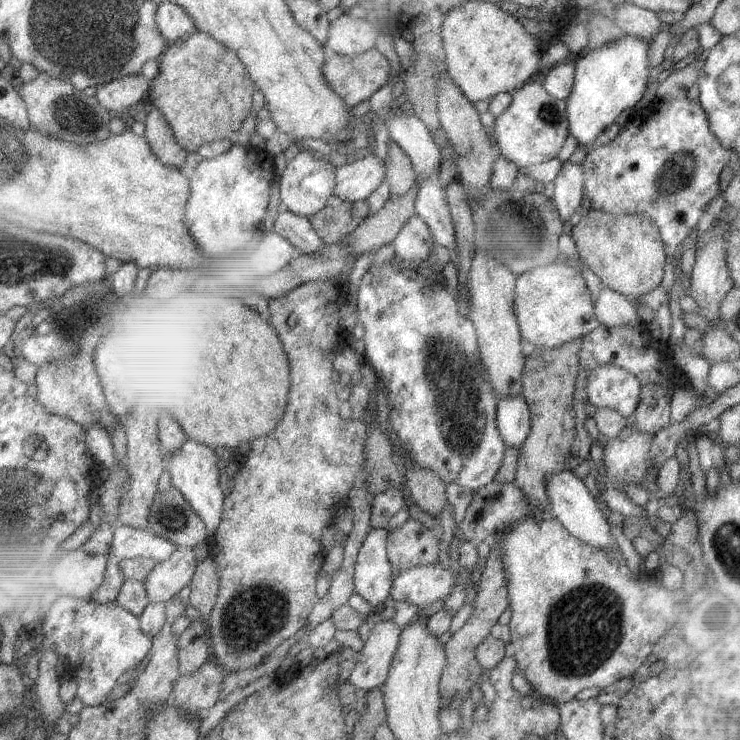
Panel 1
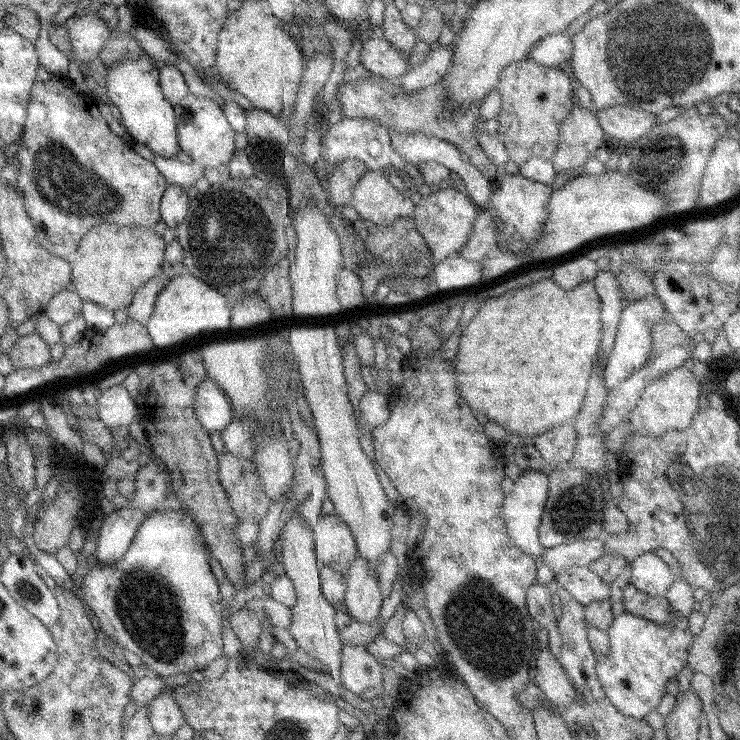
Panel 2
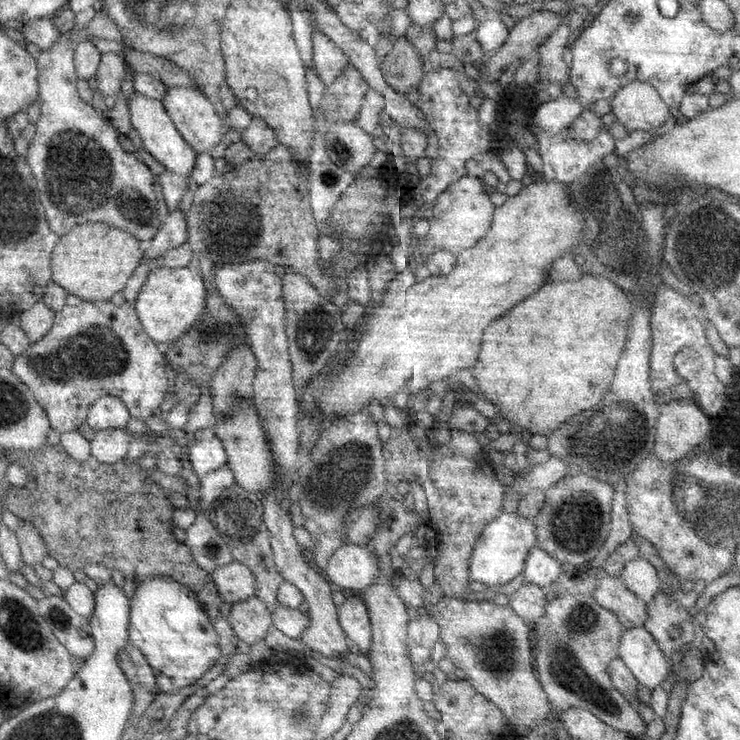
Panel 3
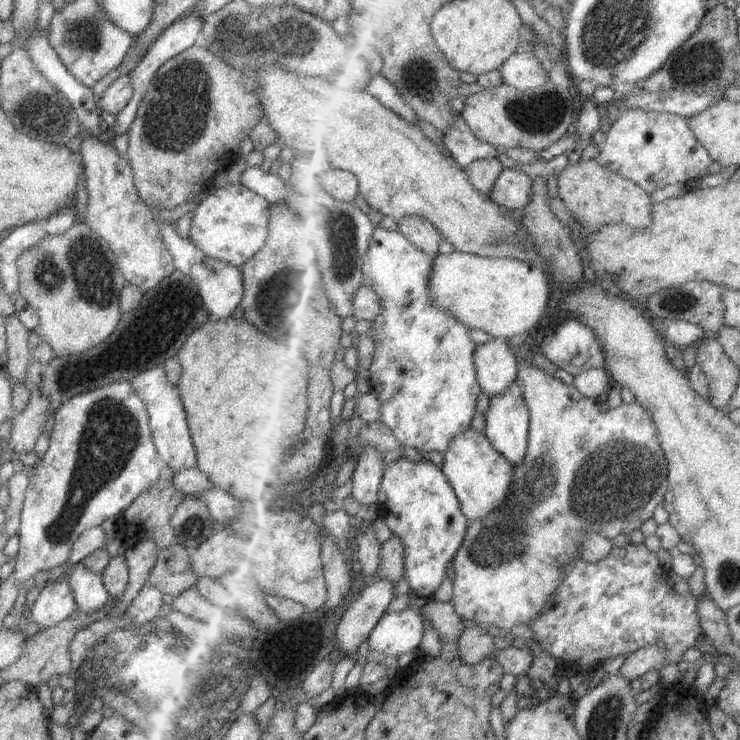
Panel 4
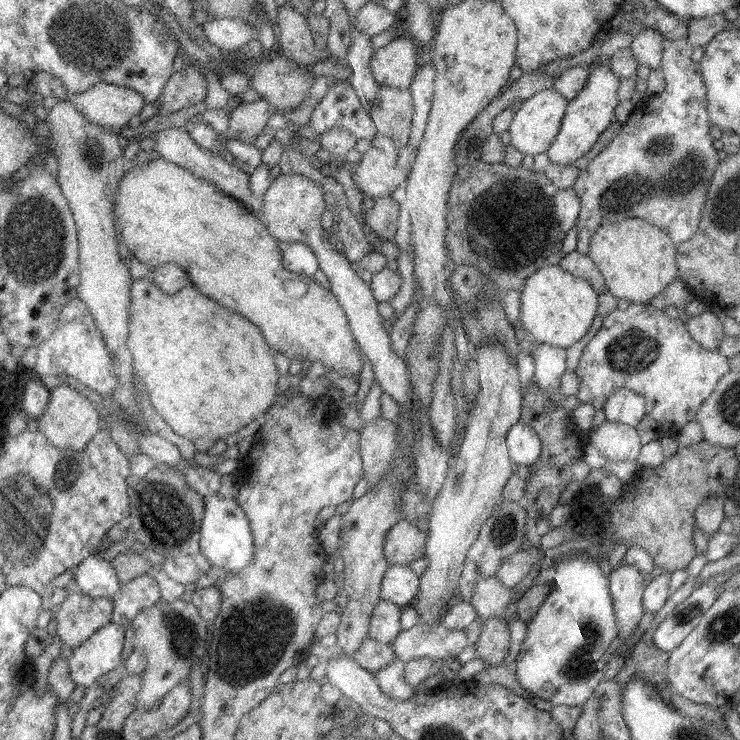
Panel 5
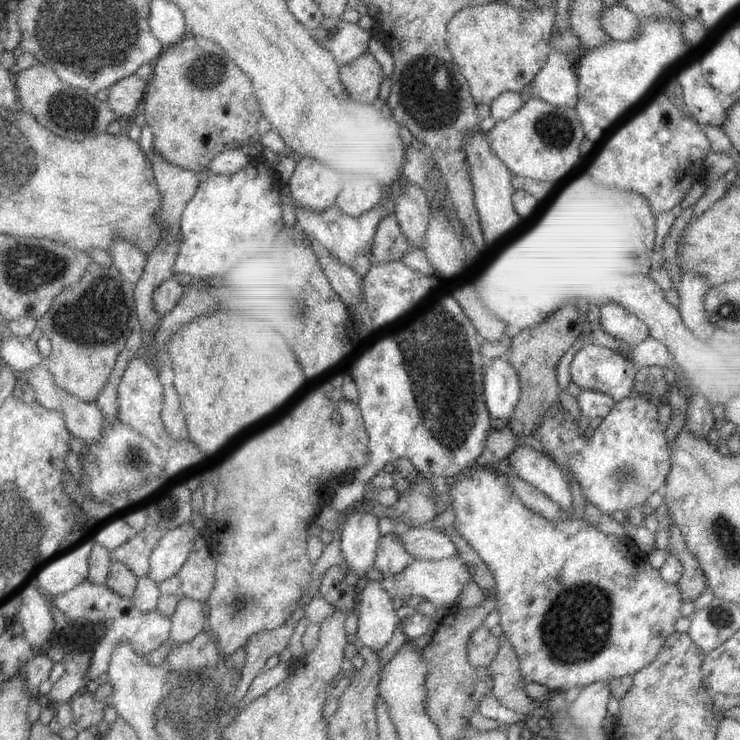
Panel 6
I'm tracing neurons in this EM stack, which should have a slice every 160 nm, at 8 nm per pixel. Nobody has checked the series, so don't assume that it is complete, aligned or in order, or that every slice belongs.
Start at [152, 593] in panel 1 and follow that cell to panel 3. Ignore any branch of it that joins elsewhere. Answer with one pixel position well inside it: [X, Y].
[609, 593]

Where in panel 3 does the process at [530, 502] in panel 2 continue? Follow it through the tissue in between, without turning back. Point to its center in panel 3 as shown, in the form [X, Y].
[500, 554]

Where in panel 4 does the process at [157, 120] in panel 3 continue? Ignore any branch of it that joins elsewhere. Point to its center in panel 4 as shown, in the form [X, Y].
[626, 18]

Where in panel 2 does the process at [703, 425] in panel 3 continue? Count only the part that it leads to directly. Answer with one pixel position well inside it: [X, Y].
[669, 403]

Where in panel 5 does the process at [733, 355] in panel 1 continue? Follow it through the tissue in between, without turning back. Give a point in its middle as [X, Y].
[706, 330]

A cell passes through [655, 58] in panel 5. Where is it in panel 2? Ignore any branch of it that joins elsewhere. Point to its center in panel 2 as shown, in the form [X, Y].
[87, 33]

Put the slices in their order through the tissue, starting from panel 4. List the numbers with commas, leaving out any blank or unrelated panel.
4, 6, 1, 2, 5, 3

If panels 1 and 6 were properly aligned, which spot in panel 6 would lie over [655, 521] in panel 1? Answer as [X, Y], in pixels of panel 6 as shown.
[650, 514]

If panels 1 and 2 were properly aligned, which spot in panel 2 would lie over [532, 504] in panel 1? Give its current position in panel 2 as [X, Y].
[201, 475]

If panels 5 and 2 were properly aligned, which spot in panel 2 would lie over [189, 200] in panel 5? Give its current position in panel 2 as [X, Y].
[561, 223]

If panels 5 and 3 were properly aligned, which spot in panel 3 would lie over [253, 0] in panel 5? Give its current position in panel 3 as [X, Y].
[491, 1]

